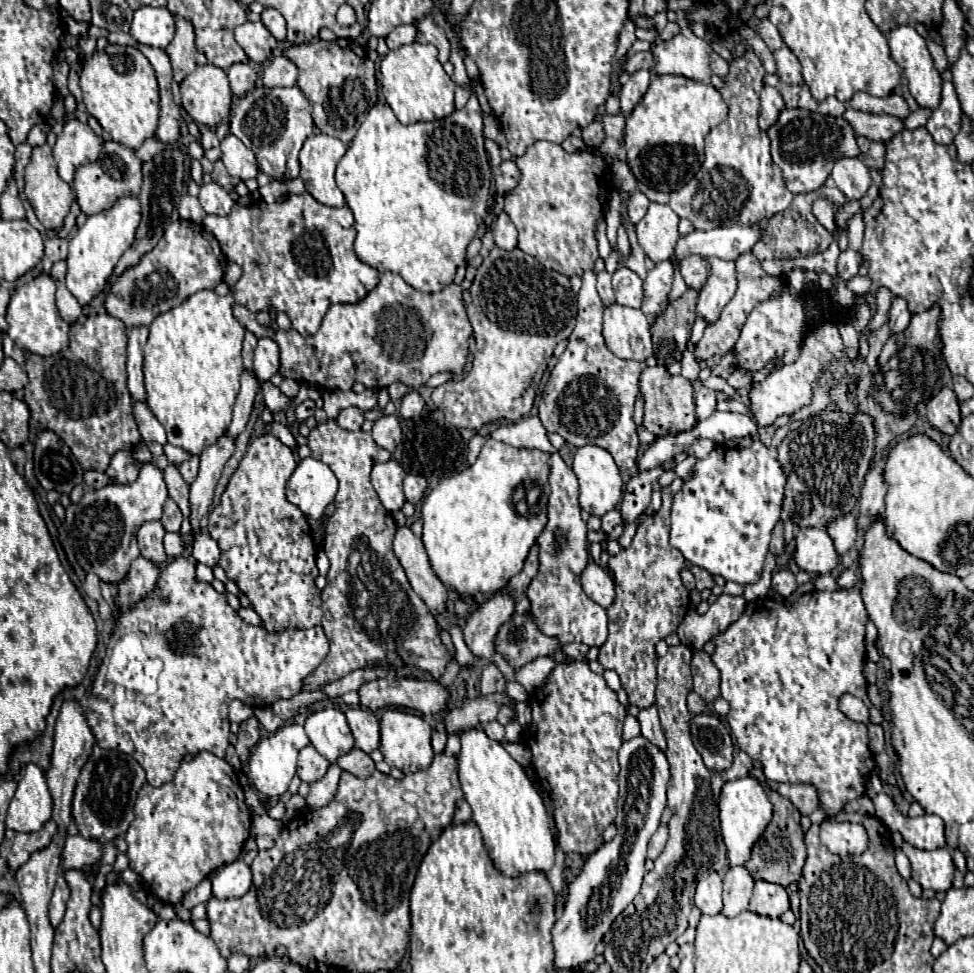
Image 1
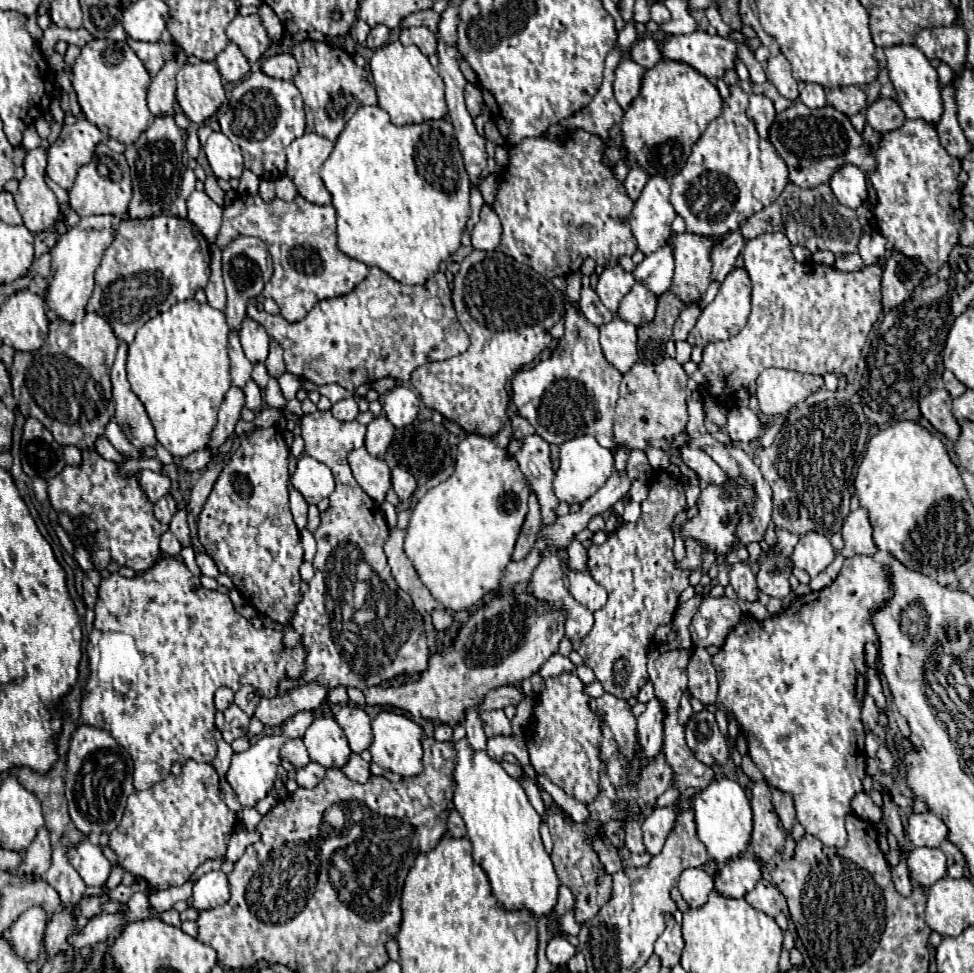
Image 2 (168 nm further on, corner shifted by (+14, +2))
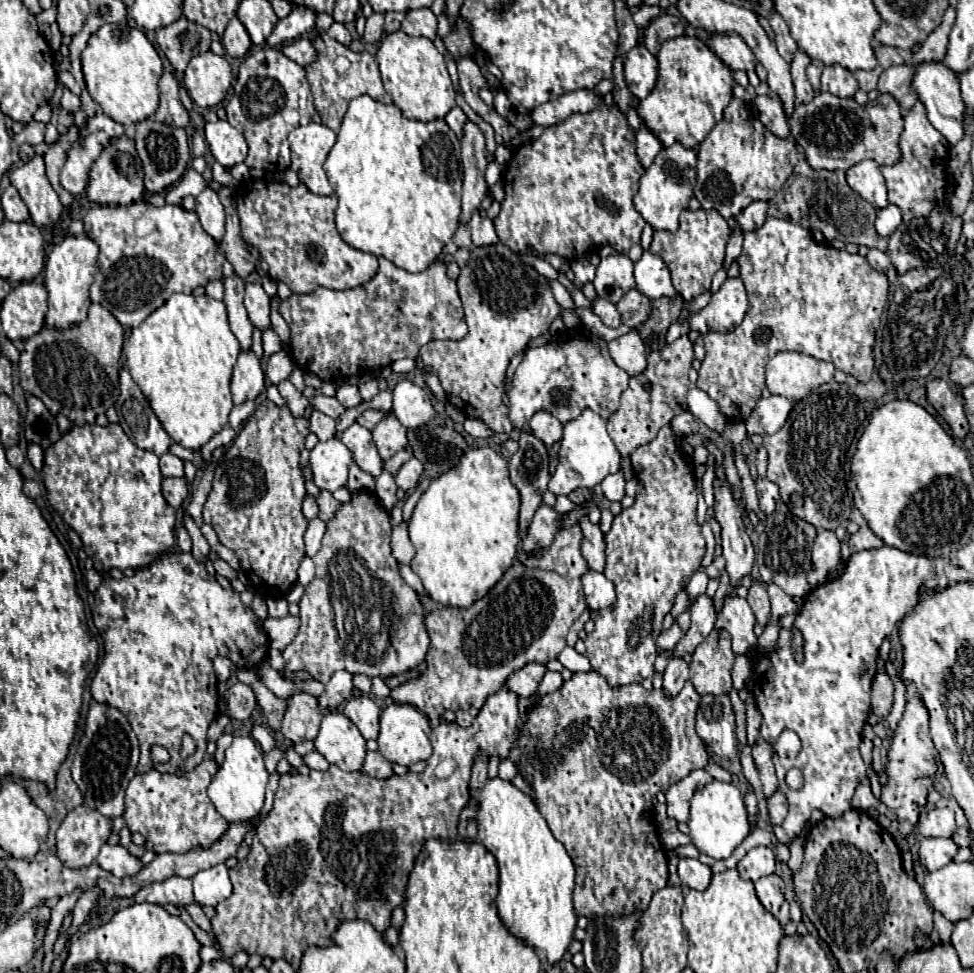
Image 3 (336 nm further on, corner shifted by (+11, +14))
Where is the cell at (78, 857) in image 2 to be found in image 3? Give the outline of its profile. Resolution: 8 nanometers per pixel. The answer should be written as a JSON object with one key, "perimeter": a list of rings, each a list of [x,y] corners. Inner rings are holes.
{"perimeter":[[[103,845],[97,857],[97,865],[115,877],[133,877],[139,873],[139,869],[145,867],[139,857],[131,855],[121,845]]]}

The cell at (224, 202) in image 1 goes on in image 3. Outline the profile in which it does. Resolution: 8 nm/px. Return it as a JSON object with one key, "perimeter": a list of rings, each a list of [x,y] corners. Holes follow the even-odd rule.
{"perimeter":[[[207,187],[201,195],[197,195],[195,213],[199,215],[203,229],[215,241],[221,241],[221,237],[225,233],[225,211],[223,211],[223,205],[221,205],[217,193],[211,187]]]}

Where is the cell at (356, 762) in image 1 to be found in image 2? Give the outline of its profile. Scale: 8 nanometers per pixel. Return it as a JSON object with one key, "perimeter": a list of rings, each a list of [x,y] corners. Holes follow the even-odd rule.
{"perimeter":[[[352,753],[348,757],[348,763],[342,767],[342,773],[352,779],[352,781],[358,781],[358,783],[364,783],[368,781],[370,777],[370,765],[358,755],[358,753]]]}

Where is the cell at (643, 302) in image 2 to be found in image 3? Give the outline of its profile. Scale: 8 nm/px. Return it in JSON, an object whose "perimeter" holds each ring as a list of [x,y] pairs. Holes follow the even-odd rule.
{"perimeter":[[[631,289],[617,303],[617,311],[621,315],[623,325],[639,327],[643,321],[647,321],[649,313],[651,313],[651,301],[647,297],[643,297],[637,289]]]}

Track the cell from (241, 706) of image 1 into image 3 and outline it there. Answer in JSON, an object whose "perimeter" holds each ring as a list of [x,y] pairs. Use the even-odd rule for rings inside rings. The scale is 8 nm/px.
{"perimeter":[[[215,657],[213,667],[215,667],[215,675],[219,681],[229,681],[235,673],[235,665],[227,657]]]}

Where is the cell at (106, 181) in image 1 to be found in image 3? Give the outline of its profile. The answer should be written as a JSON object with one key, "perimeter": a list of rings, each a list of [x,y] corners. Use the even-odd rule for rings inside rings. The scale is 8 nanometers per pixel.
{"perimeter":[[[121,137],[119,141],[105,145],[91,169],[87,197],[99,205],[129,205],[131,201],[139,201],[143,193],[143,167],[135,149],[135,141],[131,137]]]}

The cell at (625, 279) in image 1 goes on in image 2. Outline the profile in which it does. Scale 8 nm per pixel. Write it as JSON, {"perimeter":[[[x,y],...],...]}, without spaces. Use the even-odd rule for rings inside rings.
{"perimeter":[[[606,267],[600,273],[598,285],[596,285],[596,293],[600,297],[600,301],[612,311],[618,311],[618,305],[622,301],[622,297],[632,289],[632,285],[636,283],[634,275],[624,271],[622,267]]]}

